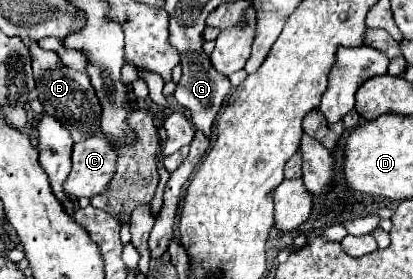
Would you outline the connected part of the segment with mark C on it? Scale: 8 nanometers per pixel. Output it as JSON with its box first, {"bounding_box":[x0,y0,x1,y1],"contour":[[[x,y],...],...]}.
{"bounding_box":[63,135,117,197],"contour":[[[93,135],[73,147],[73,169],[63,191],[69,197],[93,197],[103,193],[115,175],[117,153],[103,135]]]}

